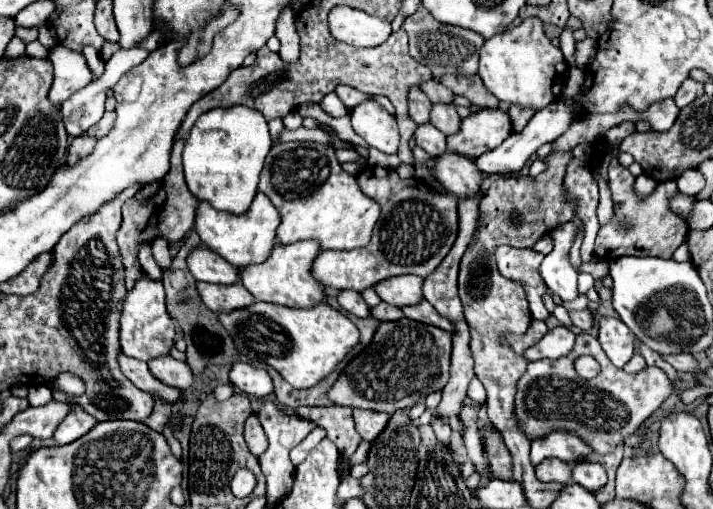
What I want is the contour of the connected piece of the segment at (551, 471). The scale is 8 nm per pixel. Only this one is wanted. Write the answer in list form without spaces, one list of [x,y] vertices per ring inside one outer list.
[[[546,459],[536,467],[536,477],[540,481],[556,481],[556,483],[572,483],[572,469],[568,463],[560,459]]]

